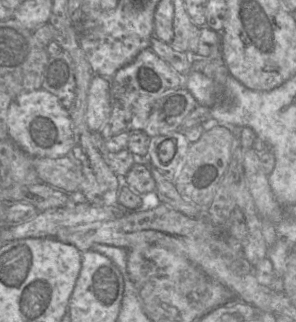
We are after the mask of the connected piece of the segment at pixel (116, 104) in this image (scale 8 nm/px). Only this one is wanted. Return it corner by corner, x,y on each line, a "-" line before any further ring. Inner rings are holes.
150,48
142,50
129,64
116,71
110,80
111,113
100,130
106,139
121,132
143,130
147,124
154,103
167,90
183,86
183,76
154,53

